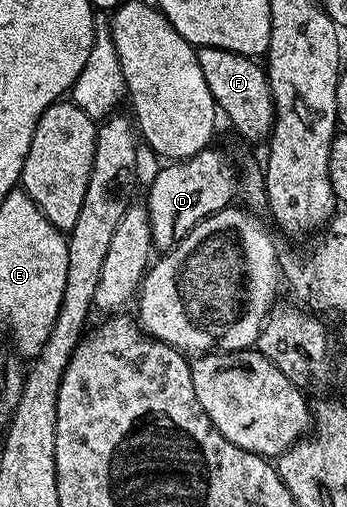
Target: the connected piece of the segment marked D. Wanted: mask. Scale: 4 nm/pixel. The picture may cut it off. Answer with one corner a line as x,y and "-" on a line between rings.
207,148
185,160
174,160
150,182
150,195
144,205
150,217
150,240
159,251
165,252
217,210
231,205
230,197
236,194
236,174
222,154
215,148

